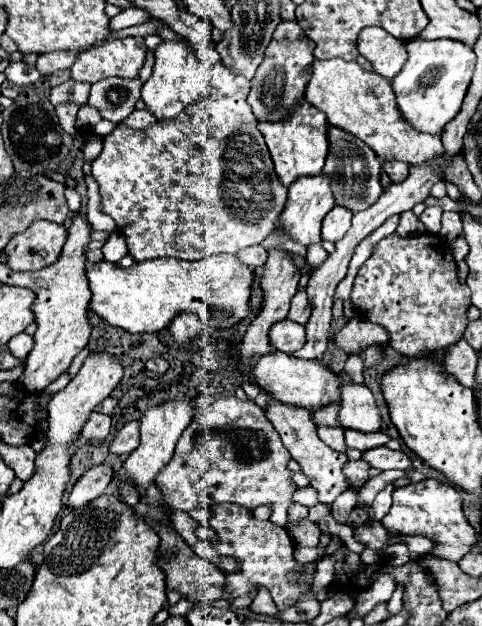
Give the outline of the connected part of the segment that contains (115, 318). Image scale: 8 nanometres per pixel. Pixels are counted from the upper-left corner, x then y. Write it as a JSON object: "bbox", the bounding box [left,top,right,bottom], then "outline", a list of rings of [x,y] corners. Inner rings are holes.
{"bbox":[88,254,254,334],"outline":[[[218,254],[218,256],[206,256],[198,262],[186,262],[178,258],[156,258],[132,264],[130,268],[116,268],[112,262],[98,262],[88,272],[88,282],[92,290],[92,302],[90,310],[94,310],[100,318],[104,318],[112,326],[120,326],[126,332],[140,334],[140,332],[160,332],[170,326],[174,316],[180,312],[192,312],[198,314],[200,320],[208,328],[232,328],[250,314],[250,296],[252,296],[252,282],[254,282],[254,270],[240,262],[232,254]]]}

